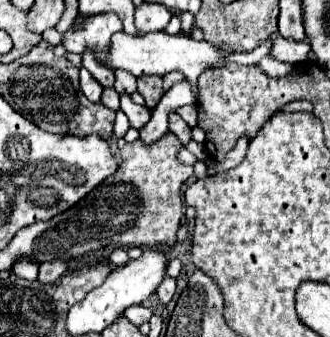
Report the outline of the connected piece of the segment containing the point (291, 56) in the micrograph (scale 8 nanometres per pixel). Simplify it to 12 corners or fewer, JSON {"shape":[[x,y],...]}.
{"shape":[[273,37],[269,55],[277,61],[301,63],[311,47],[305,41]]}

